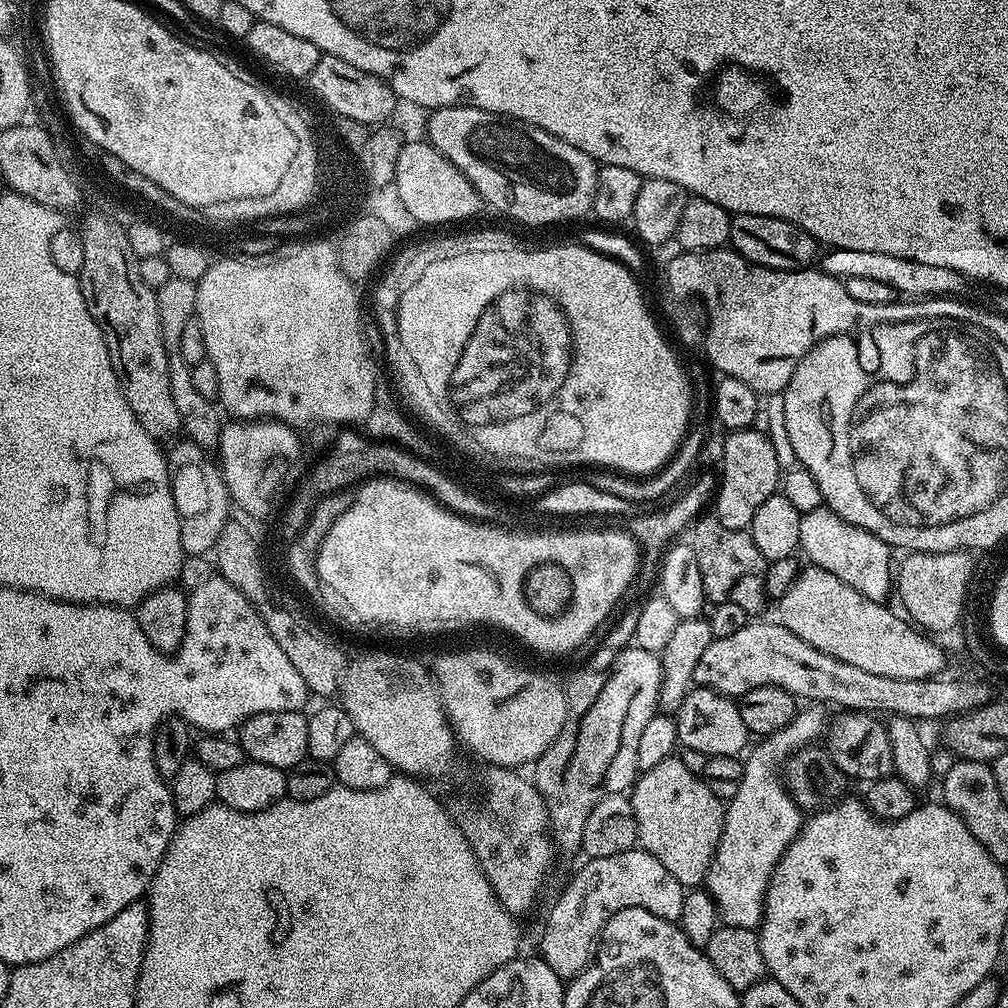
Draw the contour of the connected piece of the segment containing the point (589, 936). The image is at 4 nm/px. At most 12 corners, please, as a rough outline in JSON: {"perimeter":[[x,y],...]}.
{"perimeter":[[637,846],[560,892],[539,955],[567,982],[618,910],[679,921],[683,884]]}

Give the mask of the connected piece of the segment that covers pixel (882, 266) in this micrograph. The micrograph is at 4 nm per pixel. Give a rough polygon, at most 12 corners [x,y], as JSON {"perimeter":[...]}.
{"perimeter":[[828,248],[819,271],[871,278],[904,298],[964,298],[970,281],[874,250]]}

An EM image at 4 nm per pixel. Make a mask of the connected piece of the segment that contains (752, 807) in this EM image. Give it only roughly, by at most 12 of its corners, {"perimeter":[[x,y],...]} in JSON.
{"perimeter":[[804,706],[744,760],[706,881],[729,928],[759,929],[802,827],[782,773],[825,735]]}

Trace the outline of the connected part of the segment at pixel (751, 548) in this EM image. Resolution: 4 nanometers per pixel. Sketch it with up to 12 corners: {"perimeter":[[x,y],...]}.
{"perimeter":[[704,514],[690,543],[705,601],[763,610],[769,561],[751,531]]}

